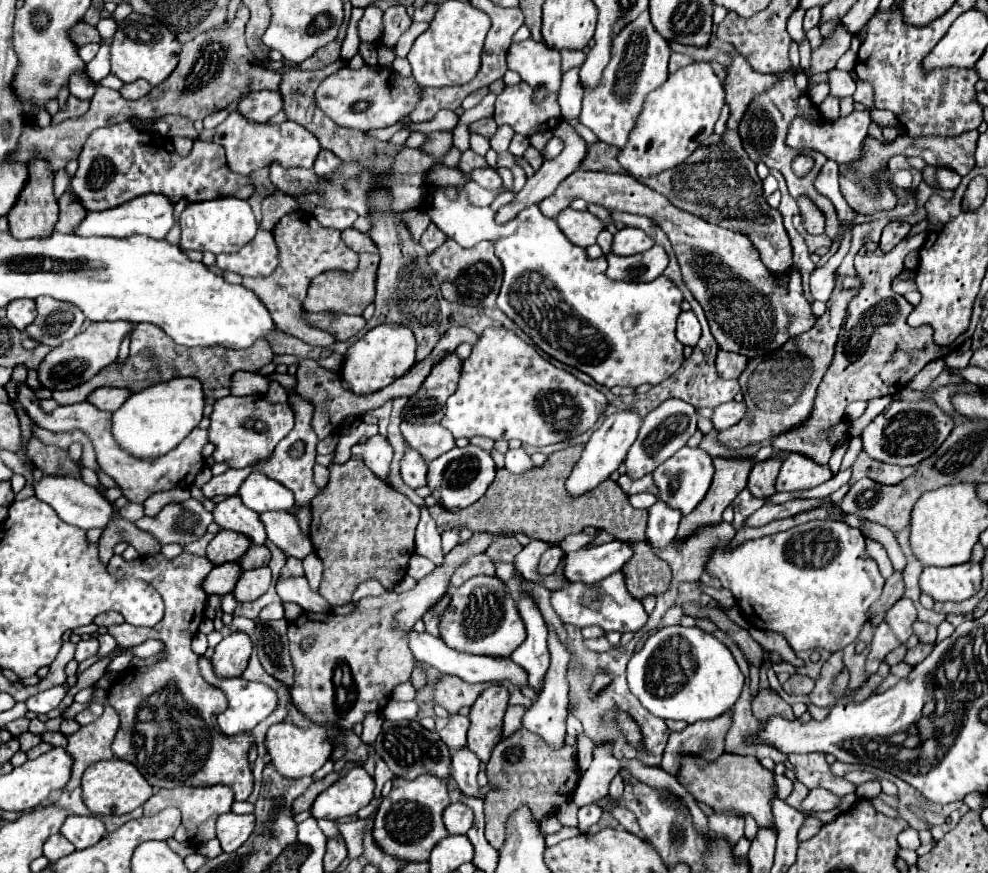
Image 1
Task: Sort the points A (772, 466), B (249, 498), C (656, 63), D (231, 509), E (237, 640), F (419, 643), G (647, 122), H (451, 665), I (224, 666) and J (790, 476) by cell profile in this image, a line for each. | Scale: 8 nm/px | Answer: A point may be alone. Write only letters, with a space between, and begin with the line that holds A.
A
B
C
D
E I
F H
G
J

